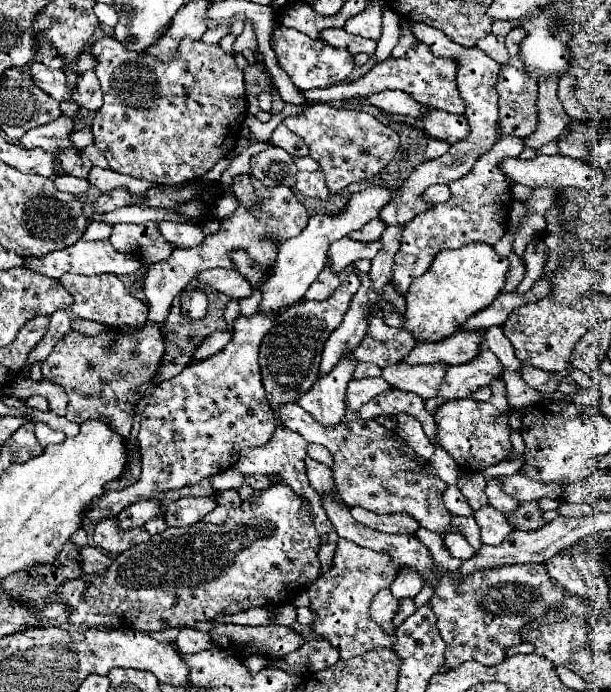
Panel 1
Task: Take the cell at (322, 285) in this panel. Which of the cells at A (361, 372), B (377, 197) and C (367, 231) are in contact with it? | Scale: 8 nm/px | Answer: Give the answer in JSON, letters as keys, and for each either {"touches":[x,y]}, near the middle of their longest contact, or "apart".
{"A":"apart","B":{"touches":[315,279]},"C":"apart"}

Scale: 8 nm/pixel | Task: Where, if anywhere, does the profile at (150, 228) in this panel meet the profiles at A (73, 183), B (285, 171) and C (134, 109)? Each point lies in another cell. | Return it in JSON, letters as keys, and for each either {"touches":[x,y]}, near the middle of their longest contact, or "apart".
{"A":"apart","B":"apart","C":"apart"}

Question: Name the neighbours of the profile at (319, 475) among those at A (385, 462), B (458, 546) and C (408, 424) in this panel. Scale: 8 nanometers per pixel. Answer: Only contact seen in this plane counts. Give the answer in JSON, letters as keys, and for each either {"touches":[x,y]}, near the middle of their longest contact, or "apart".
{"A":{"touches":[333,480]},"B":"apart","C":"apart"}

